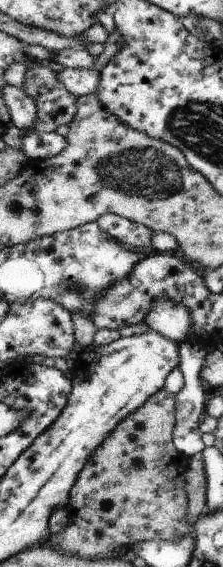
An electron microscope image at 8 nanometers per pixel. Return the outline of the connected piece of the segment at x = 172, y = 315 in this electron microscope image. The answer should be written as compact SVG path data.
M155 301L144 322L153 332L177 344L189 338L189 309L177 301Z

